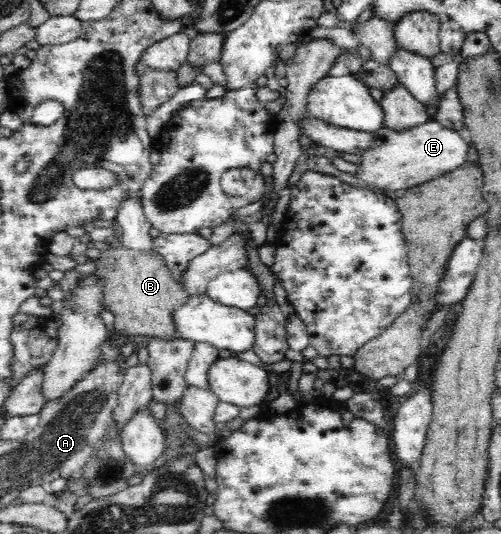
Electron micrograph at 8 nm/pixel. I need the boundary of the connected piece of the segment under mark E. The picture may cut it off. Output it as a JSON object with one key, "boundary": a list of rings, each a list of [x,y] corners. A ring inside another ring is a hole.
{"boundary":[[[429,119],[415,127],[401,131],[389,129],[384,125],[372,133],[372,144],[361,155],[361,164],[356,173],[363,185],[369,185],[373,191],[395,191],[419,186],[421,183],[439,178],[448,171],[456,170],[466,162],[471,142],[467,143],[453,128],[445,127],[437,120]]]}

